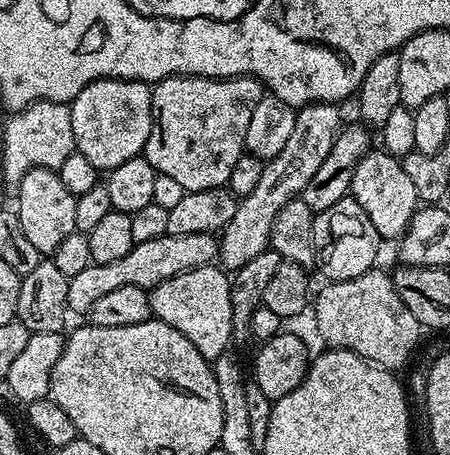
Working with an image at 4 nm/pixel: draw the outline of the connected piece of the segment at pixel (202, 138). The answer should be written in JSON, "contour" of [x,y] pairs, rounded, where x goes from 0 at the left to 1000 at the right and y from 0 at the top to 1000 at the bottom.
{"contour":[[[371,165],[338,191],[338,281],[318,327],[318,345],[333,354],[349,385],[396,398],[413,420],[447,420],[504,407],[511,378],[544,338],[547,288],[556,257],[591,193],[576,174],[556,165],[522,165],[516,174],[451,174],[438,165]]]}

